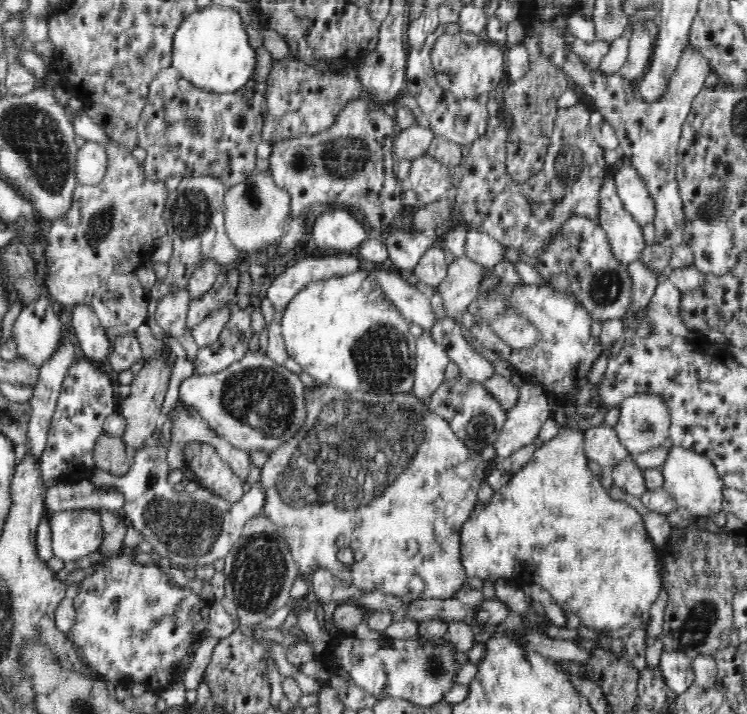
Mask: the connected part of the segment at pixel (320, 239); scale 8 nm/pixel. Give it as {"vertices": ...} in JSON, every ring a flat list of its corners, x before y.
{"vertices":[[332,207,330,211,318,212,311,225,311,238,320,248,348,252,376,235,370,228,366,230,364,225,356,215,350,214,349,209]]}

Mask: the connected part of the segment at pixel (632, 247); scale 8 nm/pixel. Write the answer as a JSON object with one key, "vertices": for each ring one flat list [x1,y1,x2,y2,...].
{"vertices":[[606,176,600,186,596,220,606,233,615,259,625,264,639,260,645,246,643,226,622,207,612,176]]}

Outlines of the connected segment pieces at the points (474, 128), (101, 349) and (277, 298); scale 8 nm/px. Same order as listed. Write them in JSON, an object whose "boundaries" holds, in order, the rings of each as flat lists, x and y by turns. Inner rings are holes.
{"boundaries":[[[438,26,434,32,426,36,422,46,410,48,408,62,404,68,406,73,405,91,409,96,416,99,422,110,426,124,432,129,432,132,440,137,458,143,461,147,466,148,472,142,477,141,486,131,489,122,488,110,486,105,478,103,476,99,458,94,455,89,444,89,438,85,437,72,432,67,430,61,430,50,434,40,442,34,446,28]],[[90,305,68,307,72,327,85,359,92,362,104,361,113,351,113,342]],[[328,256,328,258,304,258,278,274,270,284,266,297,274,310,285,310,288,302,304,286,332,277,352,274,359,269,359,262,352,256]]]}

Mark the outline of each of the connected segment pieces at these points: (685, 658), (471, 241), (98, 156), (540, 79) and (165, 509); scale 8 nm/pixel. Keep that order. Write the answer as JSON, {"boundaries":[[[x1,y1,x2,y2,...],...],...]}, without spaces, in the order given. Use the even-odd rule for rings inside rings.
{"boundaries":[[[663,648,659,669,675,696,682,694,693,683,693,658,687,654]],[[467,225,464,260,470,260,483,267,493,267,505,258,505,249,501,242,489,234]],[[86,141,77,150,74,176,77,183,95,185,102,182,107,169,106,151,101,144]],[[527,30,521,44,527,48,529,54,528,70,520,80,510,82,503,96,505,106,514,117,514,128,512,132,507,133,506,138,506,164,510,176,516,182,526,182,532,175,542,170,557,116,556,100,571,86,565,72,552,63,546,55,542,55,542,51,538,49,538,41,530,37]],[[154,446,138,450,125,475,114,475,95,466,88,481,96,489,114,489,124,495,121,513,128,525,139,530,143,538,151,543,152,552,157,557,169,558,178,569,195,569,196,566,211,565,218,558,225,558,235,542,243,537,245,523,261,517,263,496,258,484,253,484,240,501,230,503,202,486,191,496,184,491,175,491,168,483,168,472,166,448]]]}

